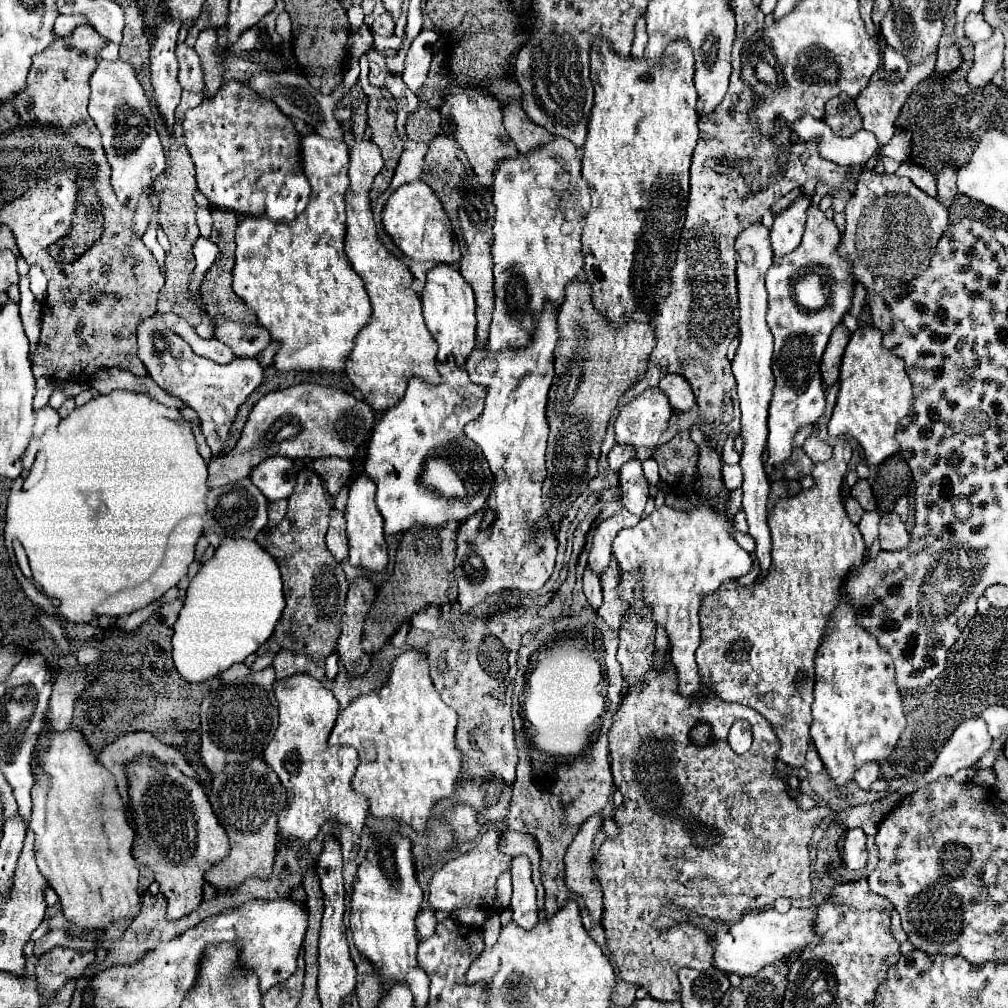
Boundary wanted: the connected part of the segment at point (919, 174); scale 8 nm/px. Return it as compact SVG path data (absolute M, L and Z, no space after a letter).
M905 161L905 163L899 165L899 169L897 169L895 173L909 177L921 191L925 191L925 193L931 195L931 197L937 197L937 183L935 183L935 177L933 177L927 169L919 167L919 165L911 165L911 163Z

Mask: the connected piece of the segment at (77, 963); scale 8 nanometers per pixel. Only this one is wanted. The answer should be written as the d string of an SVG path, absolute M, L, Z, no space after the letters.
M55 947L47 953L43 953L37 961L35 967L35 979L37 987L41 993L41 999L47 1003L53 999L53 995L69 981L69 979L79 979L85 969L93 963L95 953L77 953L73 949L65 947Z

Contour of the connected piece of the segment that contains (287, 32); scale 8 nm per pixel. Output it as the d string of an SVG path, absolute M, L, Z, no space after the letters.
M287 11L279 13L279 17L277 17L277 33L279 33L285 41L291 39L291 19L289 19Z

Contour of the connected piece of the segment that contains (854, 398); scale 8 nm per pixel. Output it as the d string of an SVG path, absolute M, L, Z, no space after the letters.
M859 327L851 335L843 353L839 383L841 389L829 419L829 435L851 435L863 447L867 465L879 465L899 451L895 429L897 423L907 415L909 403L913 399L905 367L901 359L881 345L881 331L875 327Z

